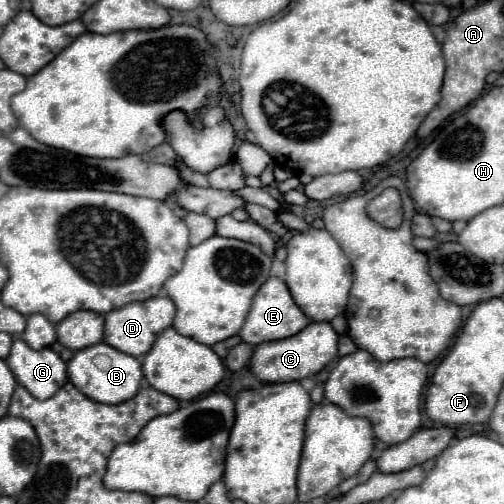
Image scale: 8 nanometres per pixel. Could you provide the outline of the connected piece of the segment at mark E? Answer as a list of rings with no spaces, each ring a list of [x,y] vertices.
[[[269,277],[267,283],[263,283],[263,287],[255,293],[251,311],[245,319],[245,325],[241,327],[239,335],[245,343],[259,345],[265,341],[277,341],[277,339],[287,339],[291,335],[297,335],[309,323],[311,323],[309,317],[305,317],[305,313],[295,305],[287,285],[279,277]]]

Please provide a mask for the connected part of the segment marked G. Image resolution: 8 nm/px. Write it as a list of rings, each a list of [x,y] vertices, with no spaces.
[[[15,339],[11,353],[5,359],[19,385],[35,399],[49,399],[67,383],[67,365],[51,349],[35,351],[23,339]]]

